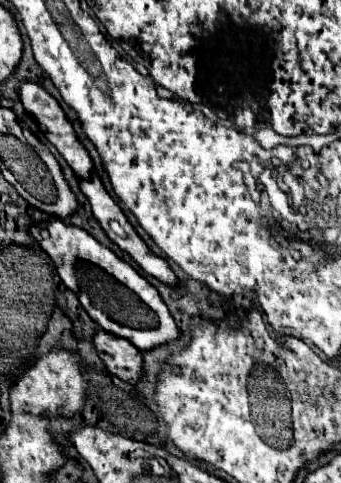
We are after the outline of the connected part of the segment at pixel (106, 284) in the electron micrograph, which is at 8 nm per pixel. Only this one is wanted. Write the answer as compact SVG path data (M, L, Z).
M50 218L44 226L50 240L42 240L38 244L52 258L64 286L78 296L84 310L102 330L130 340L142 352L154 350L156 346L172 342L180 336L180 328L176 326L168 306L162 302L158 290L128 262L118 258L110 248L102 246L82 228L66 226L58 218Z

